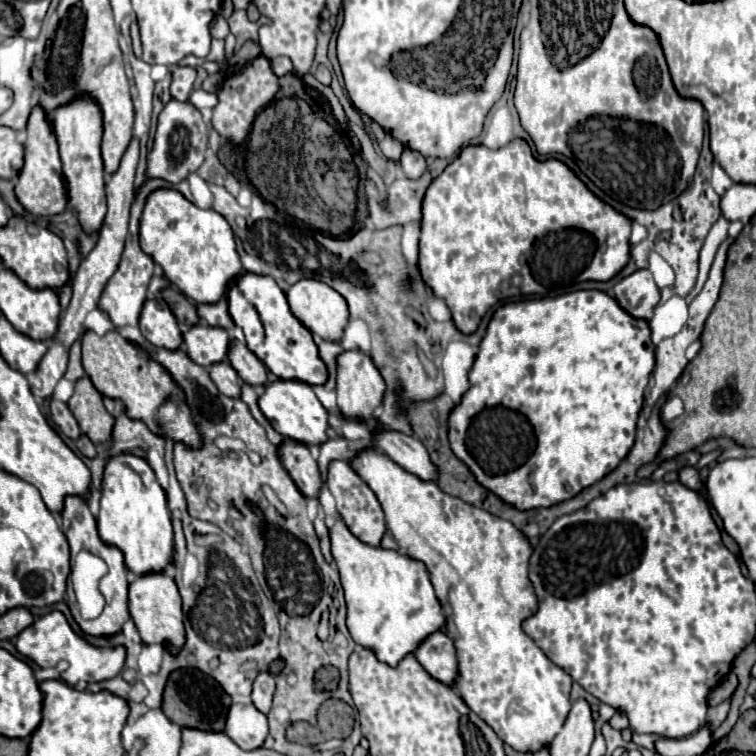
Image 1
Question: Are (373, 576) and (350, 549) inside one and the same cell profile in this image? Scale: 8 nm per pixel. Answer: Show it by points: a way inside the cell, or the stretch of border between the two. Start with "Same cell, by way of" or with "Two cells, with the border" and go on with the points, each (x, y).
Same cell, by way of (363, 563)

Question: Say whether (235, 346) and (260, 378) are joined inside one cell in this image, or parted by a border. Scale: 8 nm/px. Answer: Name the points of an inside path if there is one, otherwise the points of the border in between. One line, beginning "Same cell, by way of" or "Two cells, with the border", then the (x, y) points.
Same cell, by way of (245, 370)

